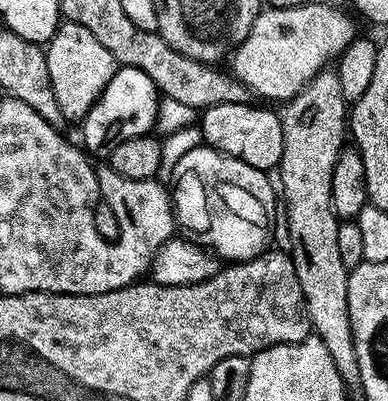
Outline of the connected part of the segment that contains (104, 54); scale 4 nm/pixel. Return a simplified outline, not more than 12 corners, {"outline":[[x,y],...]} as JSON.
{"outline":[[64,21],[46,67],[65,122],[84,116],[118,62],[86,27]]}

